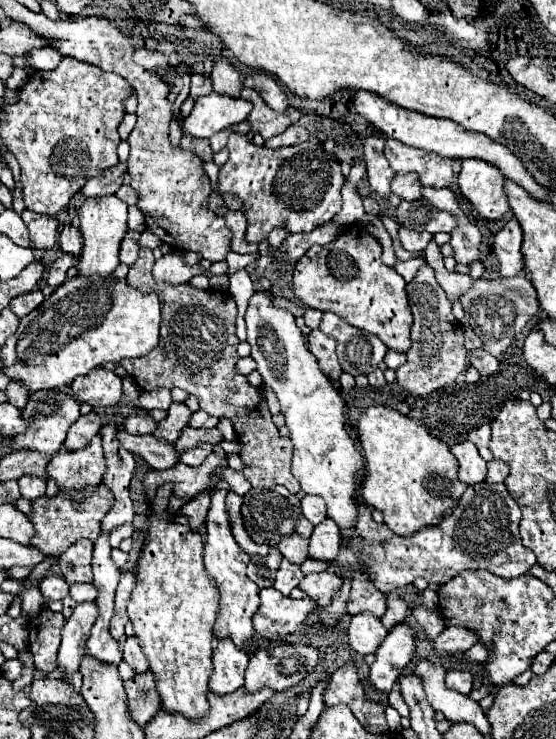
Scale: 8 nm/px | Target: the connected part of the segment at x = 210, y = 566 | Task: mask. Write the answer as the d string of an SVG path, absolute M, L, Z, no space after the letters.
M214 490L210 498L210 510L206 516L206 546L204 546L204 564L208 574L216 580L220 590L220 612L214 624L214 636L230 636L236 644L246 646L246 642L254 636L252 616L260 604L258 586L246 576L246 564L250 556L242 552L238 542L230 530L230 516L226 510L226 490Z

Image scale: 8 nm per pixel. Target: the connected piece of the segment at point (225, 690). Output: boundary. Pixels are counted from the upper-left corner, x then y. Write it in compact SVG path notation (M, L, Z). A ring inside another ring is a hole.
M230 638L218 640L212 652L214 672L208 686L216 694L230 694L244 684L244 670L248 664L246 648L238 648Z

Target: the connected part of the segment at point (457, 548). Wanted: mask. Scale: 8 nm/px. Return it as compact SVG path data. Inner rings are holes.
M478 482L468 486L468 490L458 500L458 506L450 516L444 516L442 524L422 528L410 536L398 536L386 528L386 524L376 524L370 516L366 504L356 500L358 506L358 522L346 532L340 544L340 552L336 556L336 564L342 566L342 574L346 574L346 582L342 590L338 590L328 606L322 606L316 614L318 624L332 628L346 614L346 602L350 596L350 574L358 570L366 580L374 582L374 586L388 594L396 588L408 586L414 578L422 576L426 582L446 584L462 570L486 568L500 578L516 578L528 572L536 564L536 554L522 546L520 542L520 508L514 498L508 494L504 484L488 484ZM360 538L362 548L360 554L352 552L348 540Z

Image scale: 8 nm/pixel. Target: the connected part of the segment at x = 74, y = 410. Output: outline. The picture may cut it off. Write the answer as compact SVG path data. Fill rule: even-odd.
M40 390L40 392L32 392L30 394L28 404L22 410L22 416L26 416L26 420L30 420L30 428L26 430L26 434L16 436L14 440L8 440L12 450L34 448L38 452L56 454L62 448L62 444L64 444L68 428L80 416L80 404L68 392L64 392L64 390Z

